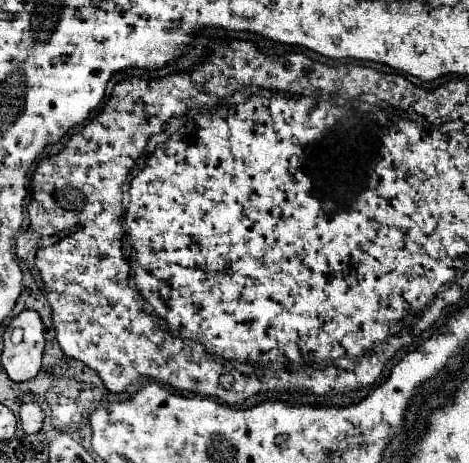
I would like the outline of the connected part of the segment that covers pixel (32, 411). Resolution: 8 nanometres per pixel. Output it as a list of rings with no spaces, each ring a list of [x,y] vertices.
[[[37,403],[21,405],[21,427],[25,433],[39,433],[45,421],[45,411]]]

